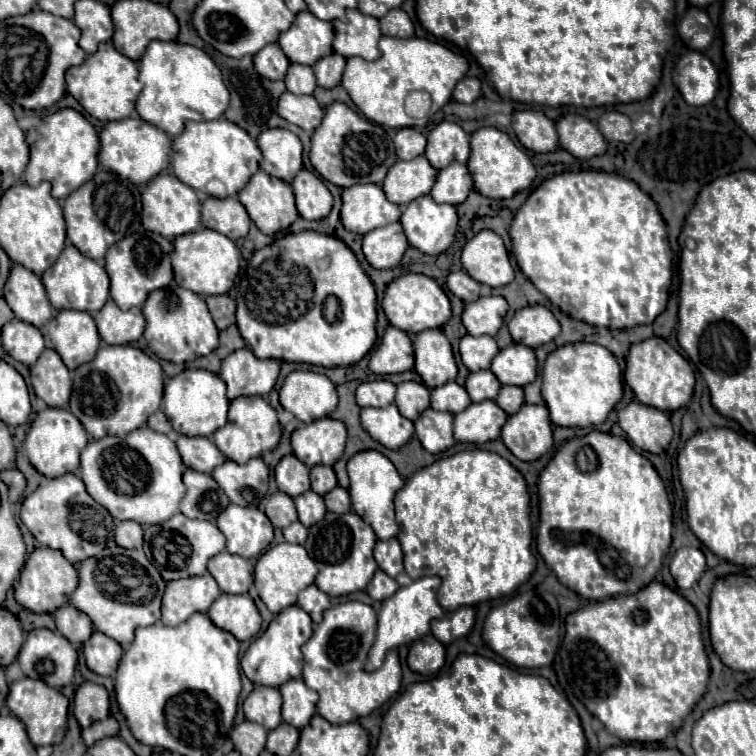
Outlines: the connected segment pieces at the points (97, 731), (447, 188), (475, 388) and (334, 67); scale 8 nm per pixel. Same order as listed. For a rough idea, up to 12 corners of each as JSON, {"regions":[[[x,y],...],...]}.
{"regions":[[[112,715],[104,721],[82,729],[88,747],[98,739],[120,733],[120,725]],[[458,161],[438,171],[430,195],[460,205],[474,183]],[[490,369],[468,375],[474,403],[496,399],[500,381]],[[338,53],[314,65],[318,85],[340,85],[346,59]]]}

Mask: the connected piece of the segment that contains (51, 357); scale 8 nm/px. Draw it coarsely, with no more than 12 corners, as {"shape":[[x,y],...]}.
{"shape":[[54,349],[30,369],[34,393],[66,407],[72,377]]}

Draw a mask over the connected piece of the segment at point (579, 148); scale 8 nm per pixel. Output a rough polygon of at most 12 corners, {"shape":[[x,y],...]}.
{"shape":[[582,115],[556,121],[560,147],[578,159],[602,155],[604,135]]}

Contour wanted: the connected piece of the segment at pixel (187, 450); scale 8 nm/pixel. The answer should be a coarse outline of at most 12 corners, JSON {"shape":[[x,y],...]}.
{"shape":[[178,435],[176,447],[190,469],[212,473],[224,453],[202,435]]}

